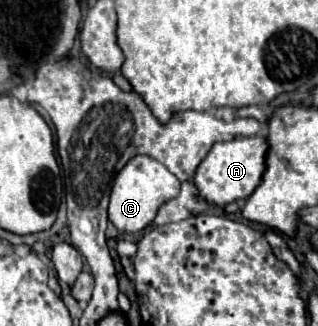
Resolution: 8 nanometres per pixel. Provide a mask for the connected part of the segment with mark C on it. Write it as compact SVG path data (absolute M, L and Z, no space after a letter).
M148 155L132 157L126 167L116 175L112 183L108 206L108 219L114 223L118 231L126 233L142 233L158 213L158 207L170 199L174 199L180 191L180 181L172 175L160 161Z

